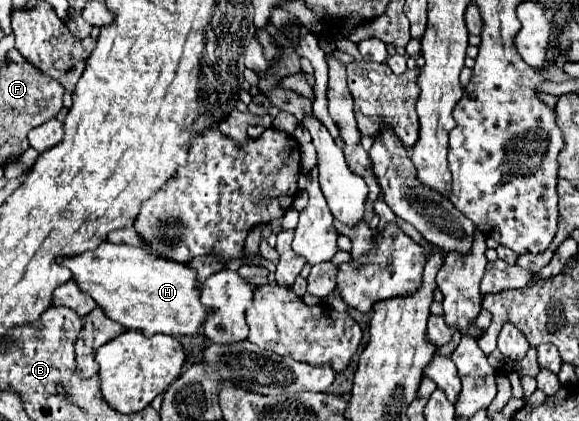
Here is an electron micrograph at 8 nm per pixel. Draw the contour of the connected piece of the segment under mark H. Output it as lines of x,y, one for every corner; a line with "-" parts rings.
103,242
93,252
81,252
77,256
63,256
57,258
57,262
71,270
73,282
81,292
87,292
99,308
103,308
105,316
113,322
119,322
125,330
141,330
145,336
153,334
169,334
169,336
195,336
199,328
205,322
207,310
203,308
199,294
201,290
195,288
195,272
183,264
167,262
157,258
155,254
149,254
141,248
133,246
121,246
121,244
109,244

